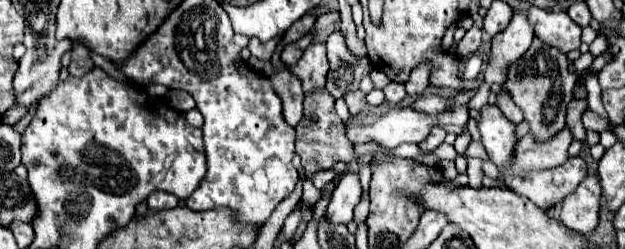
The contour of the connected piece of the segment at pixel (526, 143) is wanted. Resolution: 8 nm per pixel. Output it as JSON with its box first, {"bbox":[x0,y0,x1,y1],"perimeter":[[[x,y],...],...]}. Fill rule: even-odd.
{"bbox":[512,126,572,172],"perimeter":[[[566,126],[564,130],[560,130],[560,134],[548,138],[546,142],[538,142],[536,138],[530,138],[530,134],[526,134],[516,146],[512,168],[516,172],[554,168],[568,160],[570,142],[572,142],[572,134]]]}

